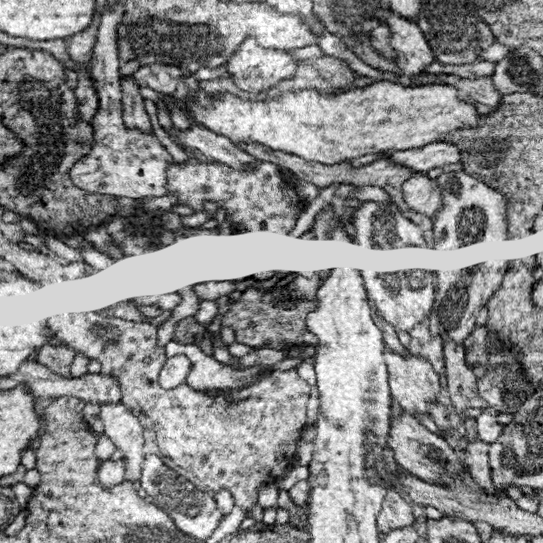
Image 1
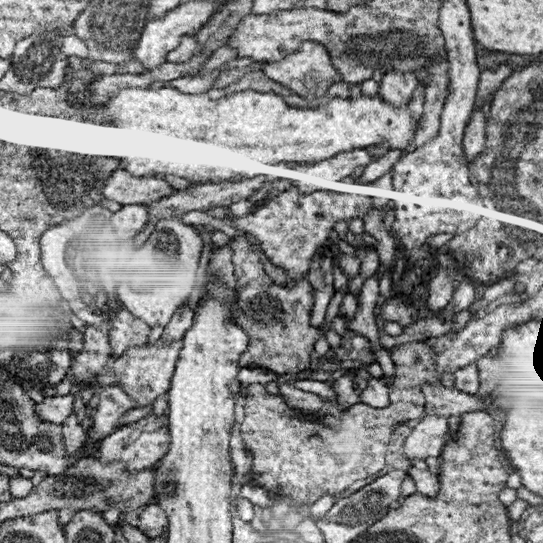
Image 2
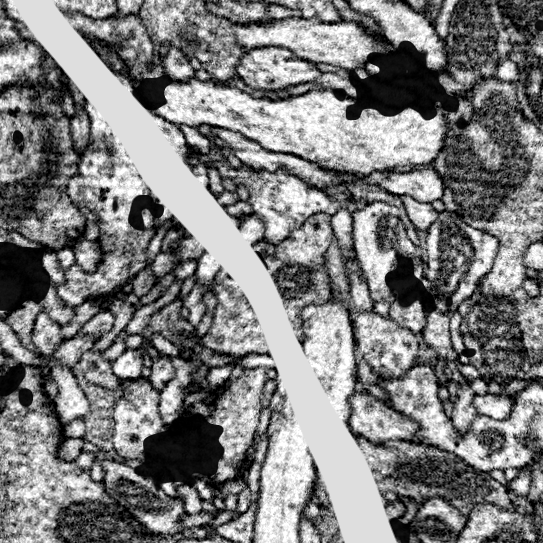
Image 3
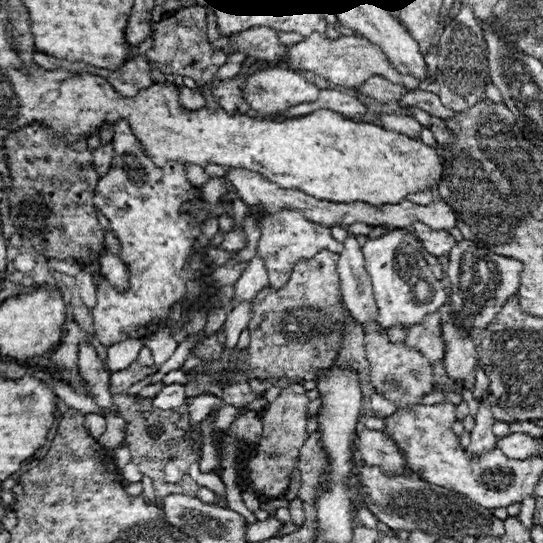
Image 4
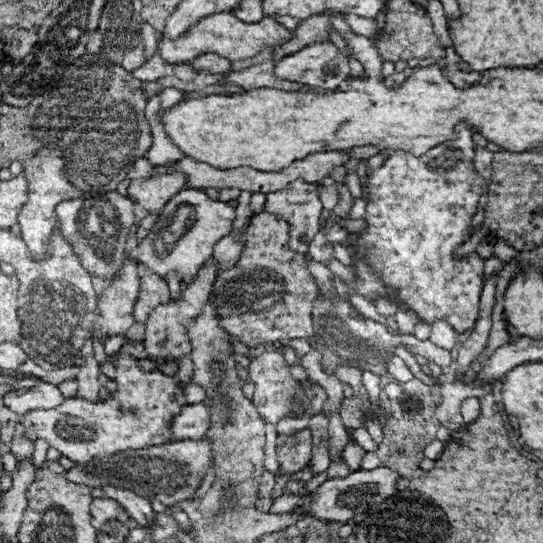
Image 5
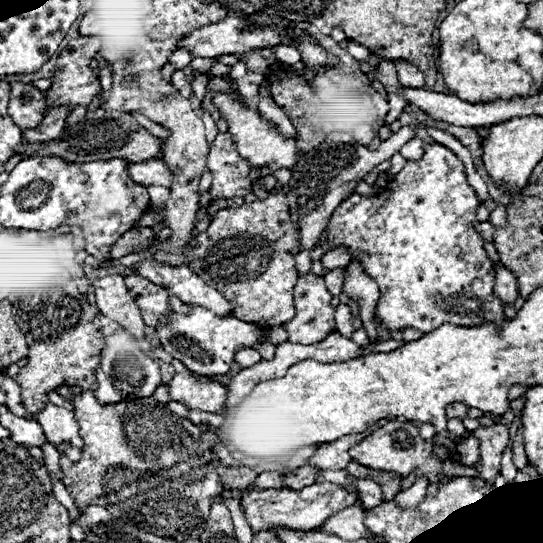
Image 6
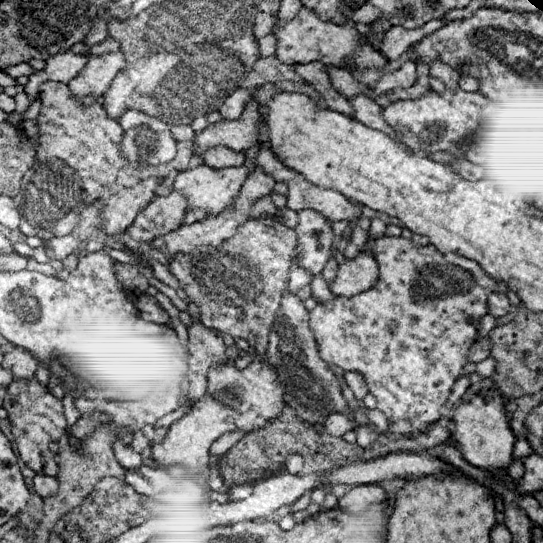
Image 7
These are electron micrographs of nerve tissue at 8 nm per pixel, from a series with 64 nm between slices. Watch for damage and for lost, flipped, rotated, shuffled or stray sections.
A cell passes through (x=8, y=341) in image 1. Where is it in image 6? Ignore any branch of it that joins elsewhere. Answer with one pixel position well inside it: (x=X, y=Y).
(x=511, y=149)

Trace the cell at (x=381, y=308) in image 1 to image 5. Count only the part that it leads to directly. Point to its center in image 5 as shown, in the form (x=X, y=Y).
(x=181, y=241)

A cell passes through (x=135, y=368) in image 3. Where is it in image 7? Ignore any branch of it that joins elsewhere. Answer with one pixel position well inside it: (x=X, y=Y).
(x=337, y=425)

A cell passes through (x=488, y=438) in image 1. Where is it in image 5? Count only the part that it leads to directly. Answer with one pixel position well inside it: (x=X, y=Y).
(x=44, y=397)

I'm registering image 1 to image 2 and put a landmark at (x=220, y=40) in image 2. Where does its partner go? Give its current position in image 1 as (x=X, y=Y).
(x=341, y=32)

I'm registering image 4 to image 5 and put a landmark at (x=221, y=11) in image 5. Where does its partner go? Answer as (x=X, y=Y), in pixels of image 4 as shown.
(x=363, y=34)

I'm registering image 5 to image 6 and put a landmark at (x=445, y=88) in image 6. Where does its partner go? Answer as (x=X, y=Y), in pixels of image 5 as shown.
(x=495, y=388)

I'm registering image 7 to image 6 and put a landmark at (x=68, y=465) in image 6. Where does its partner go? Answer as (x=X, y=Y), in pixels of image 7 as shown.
(x=105, y=44)

